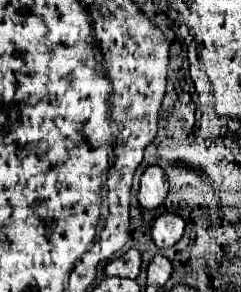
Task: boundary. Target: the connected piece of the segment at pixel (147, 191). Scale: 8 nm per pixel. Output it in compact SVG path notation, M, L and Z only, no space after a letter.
M149 166L141 176L141 186L137 192L143 210L157 210L163 206L167 196L167 176L159 166Z

